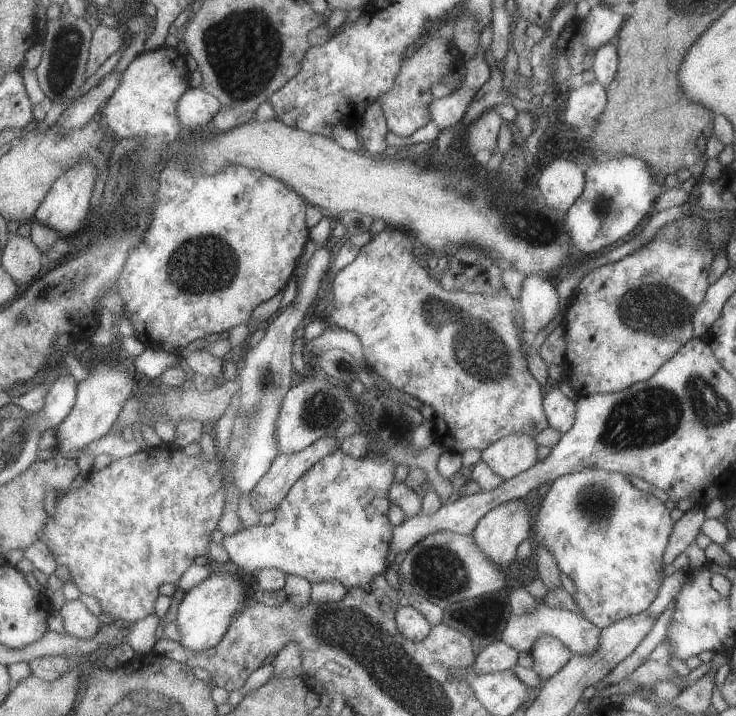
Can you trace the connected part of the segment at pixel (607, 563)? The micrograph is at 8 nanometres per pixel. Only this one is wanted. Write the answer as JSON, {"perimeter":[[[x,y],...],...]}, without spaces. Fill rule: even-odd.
{"perimeter":[[[589,467],[559,476],[538,499],[538,506],[533,511],[531,541],[534,541],[534,546],[545,546],[559,572],[573,581],[577,592],[572,599],[587,622],[602,629],[649,607],[664,578],[661,558],[674,523],[669,516],[670,510],[659,498],[637,489],[626,475]]]}

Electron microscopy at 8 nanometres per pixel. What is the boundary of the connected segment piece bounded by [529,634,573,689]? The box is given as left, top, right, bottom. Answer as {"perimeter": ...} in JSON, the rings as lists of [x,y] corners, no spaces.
{"perimeter":[[[549,634],[541,636],[533,642],[531,650],[529,651],[533,658],[532,669],[535,674],[539,676],[539,686],[538,689],[543,688],[543,684],[555,674],[559,672],[567,660],[573,656],[573,654],[567,650],[565,644],[561,644],[561,641]]]}

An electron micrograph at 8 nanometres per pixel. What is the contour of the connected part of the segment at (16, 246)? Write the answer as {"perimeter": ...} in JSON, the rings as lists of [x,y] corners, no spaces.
{"perimeter":[[[15,234],[5,248],[3,264],[7,272],[25,289],[43,274],[45,254],[29,237]]]}

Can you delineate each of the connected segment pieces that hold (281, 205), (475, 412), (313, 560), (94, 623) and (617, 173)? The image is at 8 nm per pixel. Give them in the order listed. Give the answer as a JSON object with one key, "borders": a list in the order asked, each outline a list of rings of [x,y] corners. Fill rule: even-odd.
{"borders":[[[[175,154],[172,159],[166,162],[159,176],[159,200],[157,200],[157,218],[153,220],[151,230],[141,238],[137,250],[131,252],[129,262],[125,266],[123,281],[120,282],[119,294],[124,299],[124,320],[126,327],[141,339],[148,348],[160,351],[177,353],[191,342],[205,338],[211,334],[221,334],[229,331],[239,324],[252,327],[251,312],[273,298],[279,291],[285,290],[289,280],[295,276],[295,270],[299,265],[299,260],[305,252],[309,242],[309,226],[307,226],[307,206],[310,203],[300,194],[297,194],[292,187],[282,180],[277,180],[273,176],[263,174],[261,170],[253,170],[246,166],[235,166],[229,164],[223,168],[219,174],[209,176],[209,174],[193,174],[189,172],[189,158],[187,154]],[[209,236],[211,236],[211,270],[209,270]]],[[[385,226],[359,249],[350,264],[335,273],[332,282],[333,310],[330,317],[339,328],[352,332],[361,343],[363,360],[369,372],[385,380],[399,392],[431,406],[435,436],[453,452],[469,448],[485,450],[509,434],[532,437],[547,427],[539,382],[527,370],[521,350],[522,327],[513,320],[513,298],[501,288],[495,294],[449,292],[417,264],[412,254],[413,236],[393,226]]],[[[340,441],[337,450],[309,469],[288,497],[276,510],[275,524],[259,523],[254,527],[243,528],[233,536],[224,536],[223,544],[229,551],[232,562],[244,574],[254,576],[263,569],[274,568],[283,570],[288,575],[299,575],[311,584],[320,582],[339,582],[345,590],[361,588],[363,592],[371,592],[373,578],[383,575],[388,568],[385,558],[389,550],[389,540],[392,537],[392,523],[388,520],[388,491],[393,482],[395,465],[389,459],[351,458],[341,452]]],[[[81,599],[67,601],[60,613],[65,632],[77,638],[91,640],[103,626],[101,618],[99,620]]],[[[620,155],[617,158],[597,160],[593,166],[589,166],[584,174],[585,182],[581,194],[577,200],[565,212],[563,226],[565,232],[571,240],[571,246],[576,248],[583,255],[602,251],[603,247],[613,244],[618,238],[623,236],[633,236],[640,227],[640,222],[647,212],[651,212],[652,204],[656,198],[649,188],[651,188],[651,170],[640,158],[632,155]]]]}

